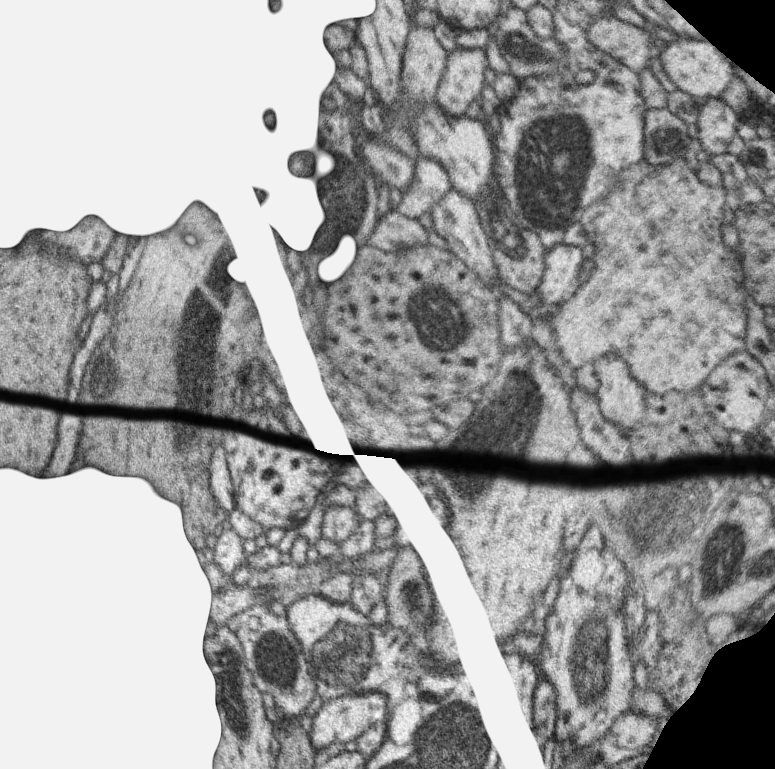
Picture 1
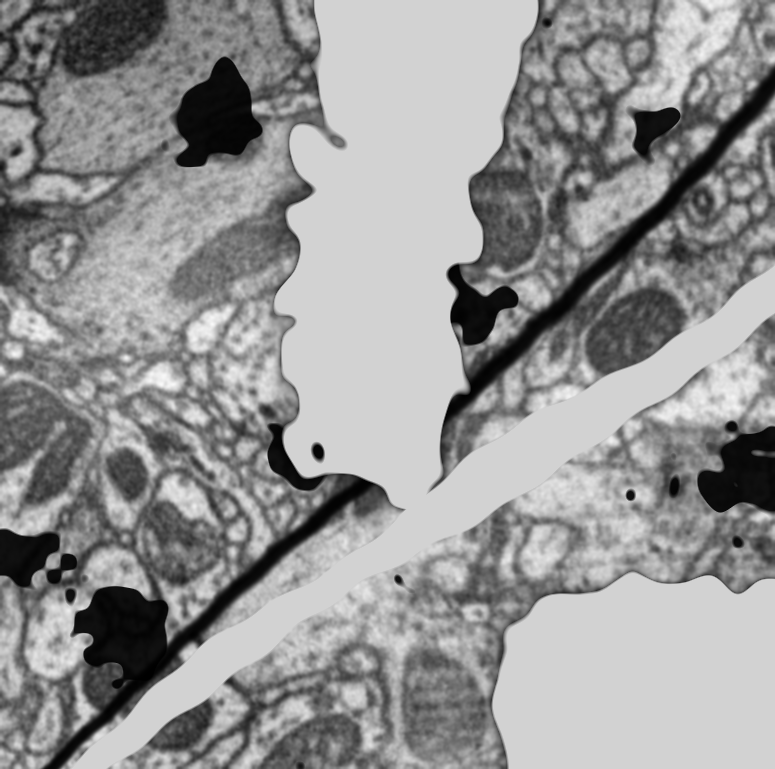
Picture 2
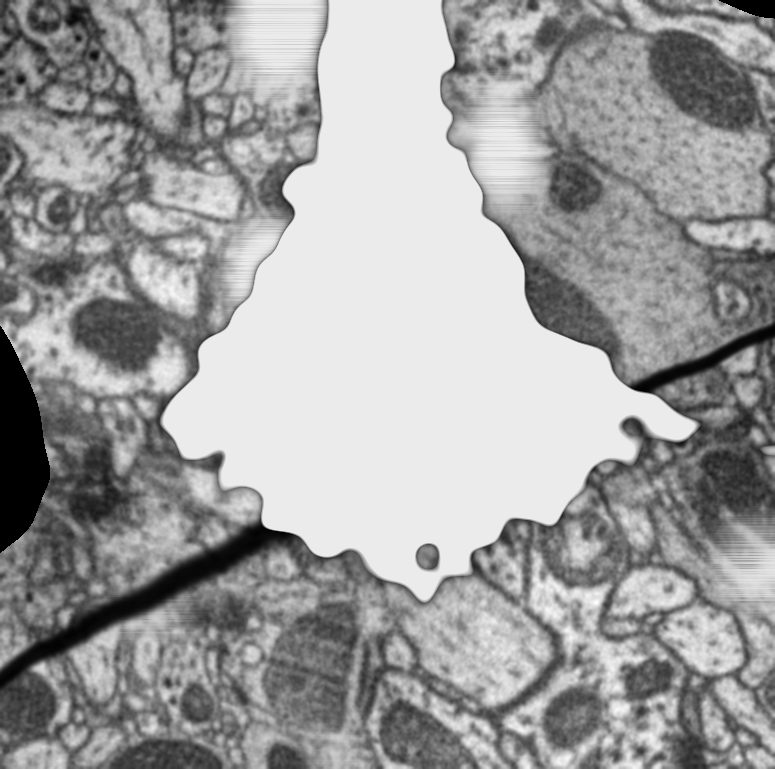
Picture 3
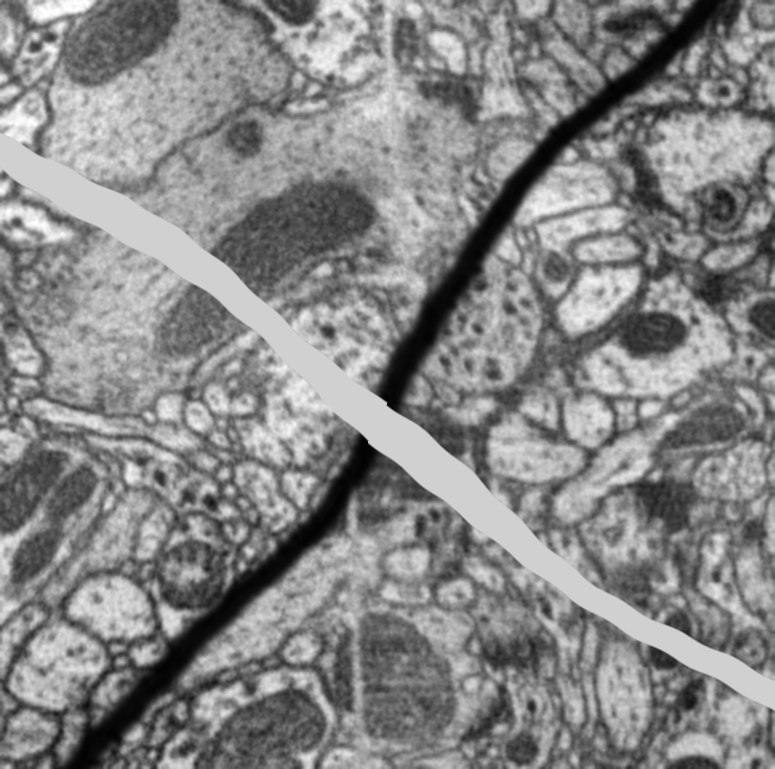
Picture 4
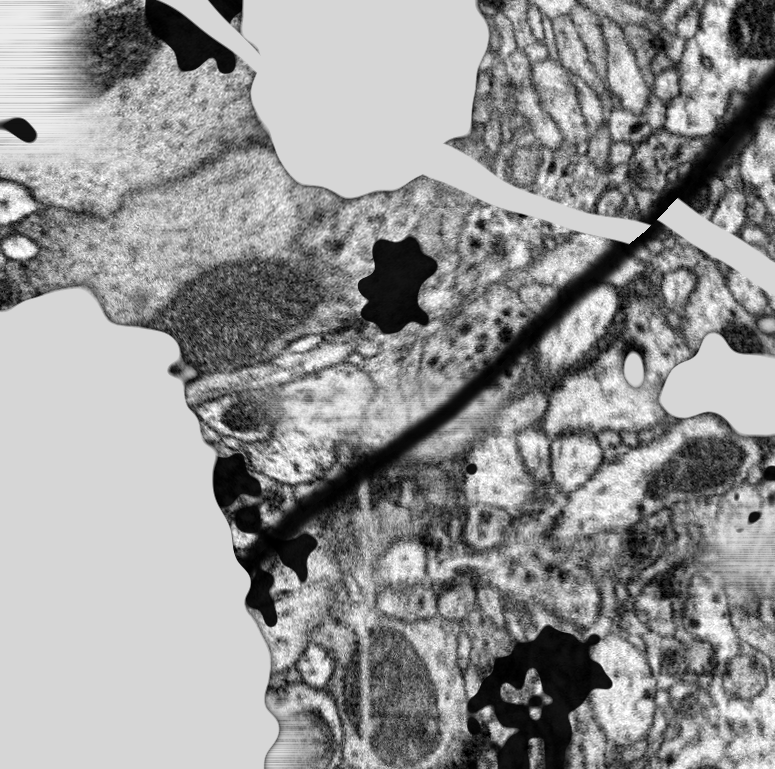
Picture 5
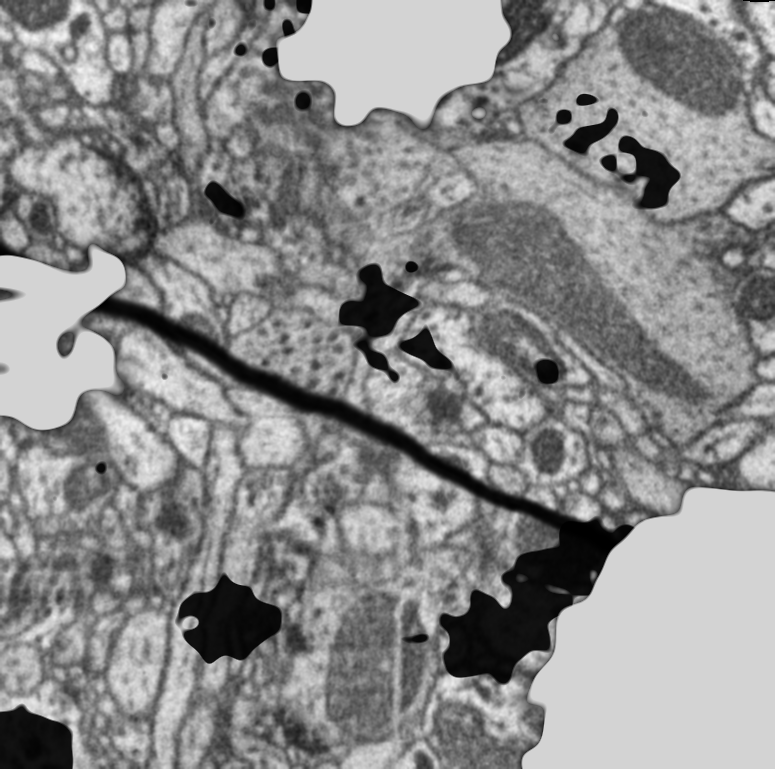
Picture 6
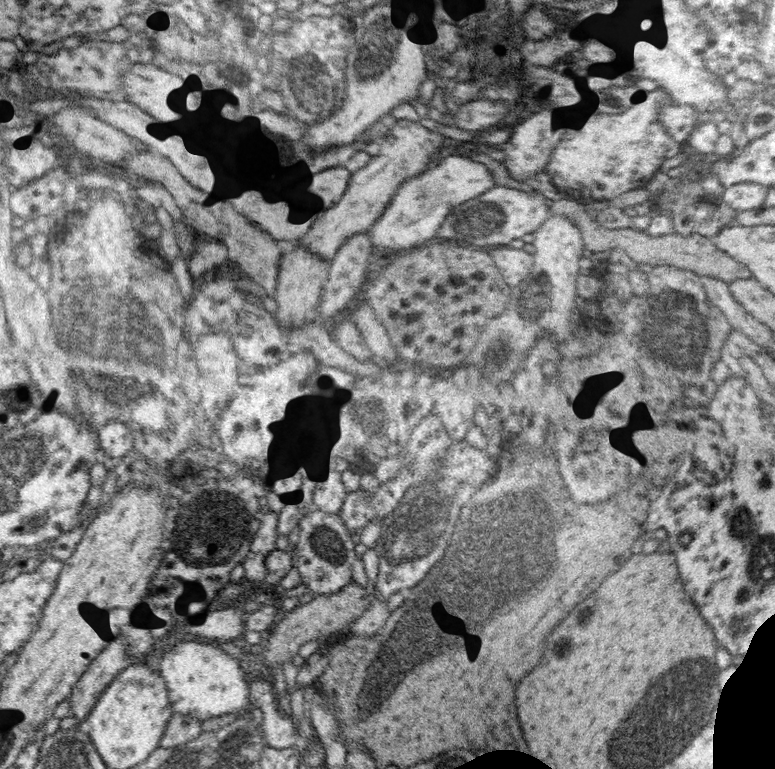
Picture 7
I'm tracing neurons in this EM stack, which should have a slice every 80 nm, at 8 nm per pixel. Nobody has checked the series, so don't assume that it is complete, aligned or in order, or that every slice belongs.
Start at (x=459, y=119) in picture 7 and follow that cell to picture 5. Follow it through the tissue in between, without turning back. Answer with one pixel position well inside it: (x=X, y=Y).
(x=676, y=287)

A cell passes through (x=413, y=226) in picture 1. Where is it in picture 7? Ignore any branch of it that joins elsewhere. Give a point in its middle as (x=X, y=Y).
(x=515, y=263)

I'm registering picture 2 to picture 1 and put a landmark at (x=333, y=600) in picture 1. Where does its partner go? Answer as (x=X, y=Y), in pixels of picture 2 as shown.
(x=215, y=508)

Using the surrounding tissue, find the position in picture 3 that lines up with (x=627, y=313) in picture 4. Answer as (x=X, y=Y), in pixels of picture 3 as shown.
(x=142, y=307)

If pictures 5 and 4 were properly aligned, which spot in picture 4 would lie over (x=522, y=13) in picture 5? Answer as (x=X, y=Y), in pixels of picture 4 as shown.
(x=493, y=6)

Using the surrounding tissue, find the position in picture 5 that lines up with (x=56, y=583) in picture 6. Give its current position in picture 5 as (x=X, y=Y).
(x=710, y=600)

